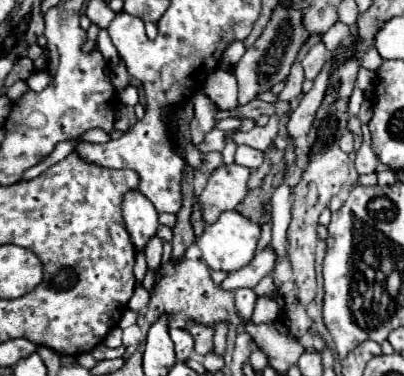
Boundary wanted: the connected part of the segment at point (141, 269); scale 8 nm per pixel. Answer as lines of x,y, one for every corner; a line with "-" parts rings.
137,253
137,261
135,261
135,285
139,287
143,277
147,273
147,263
145,263
145,255
143,253

